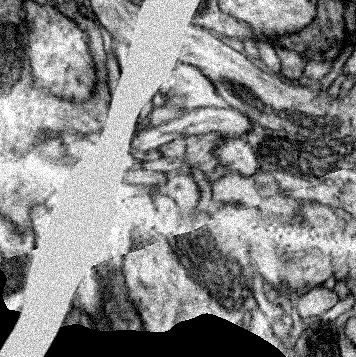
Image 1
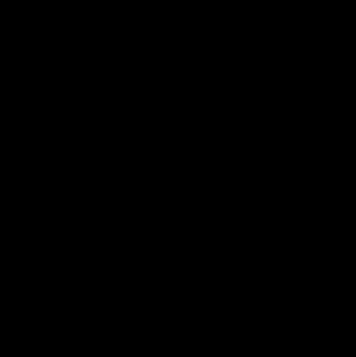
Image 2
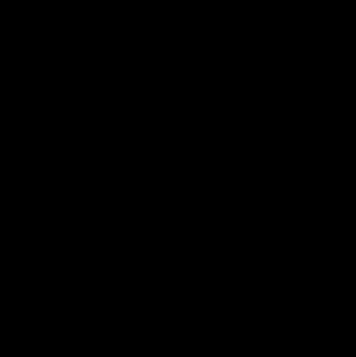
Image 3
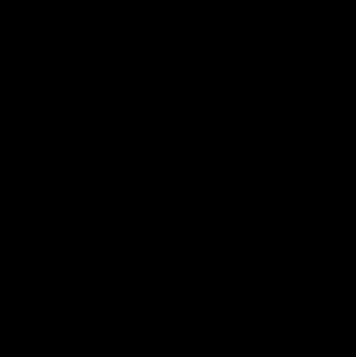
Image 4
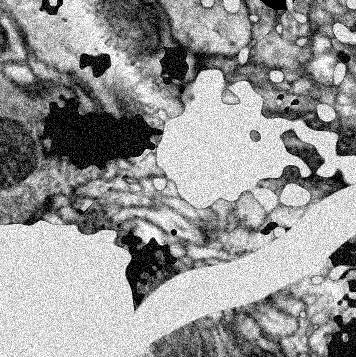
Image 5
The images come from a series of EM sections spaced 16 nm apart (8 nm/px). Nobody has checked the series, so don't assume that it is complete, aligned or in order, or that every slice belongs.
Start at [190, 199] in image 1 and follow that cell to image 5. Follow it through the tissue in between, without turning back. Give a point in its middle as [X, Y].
[172, 223]

